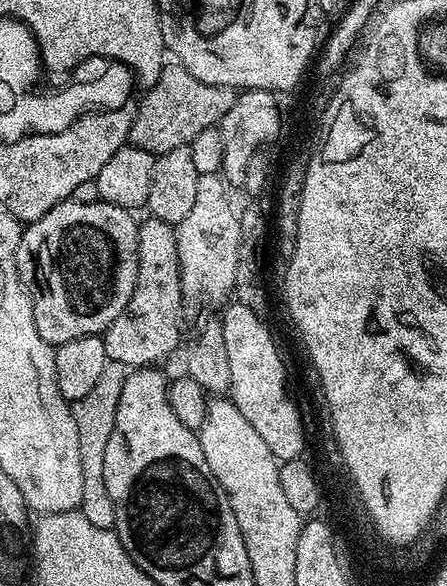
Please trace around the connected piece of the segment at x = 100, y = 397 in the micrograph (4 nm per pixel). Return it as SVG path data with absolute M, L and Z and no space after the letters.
M109 361L106 367L102 367L98 384L83 399L71 402L74 427L78 427L78 455L82 455L82 499L79 512L83 513L86 519L90 519L94 527L103 529L113 528L116 524L116 508L110 499L110 491L106 491L104 464L106 463L106 443L110 443L110 435L114 431L114 421L118 415L118 399L122 399L122 383L125 376L125 366L118 364L117 361Z

